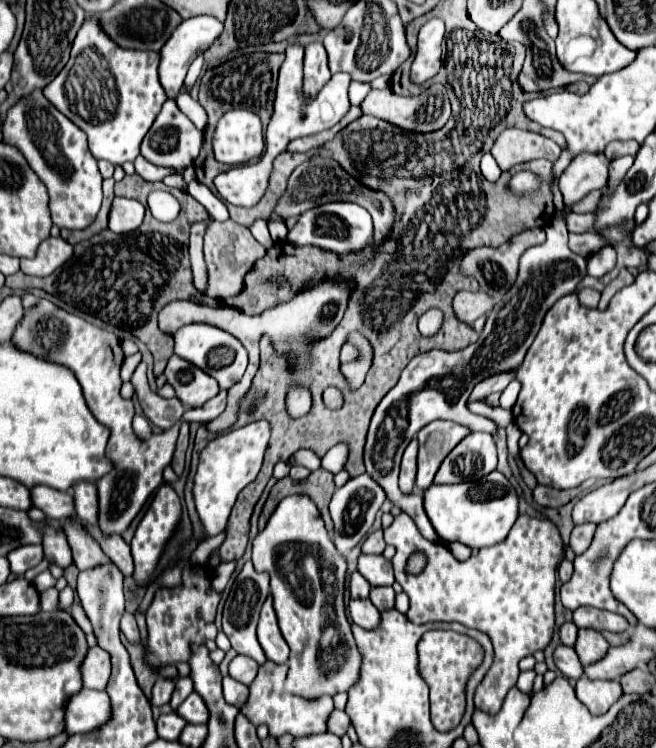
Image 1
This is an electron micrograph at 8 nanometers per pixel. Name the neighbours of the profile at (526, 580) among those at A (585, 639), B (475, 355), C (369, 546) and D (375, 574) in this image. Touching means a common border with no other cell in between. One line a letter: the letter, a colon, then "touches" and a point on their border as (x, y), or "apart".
A: apart
B: touches (418, 530)
C: touches (383, 537)
D: touches (393, 570)

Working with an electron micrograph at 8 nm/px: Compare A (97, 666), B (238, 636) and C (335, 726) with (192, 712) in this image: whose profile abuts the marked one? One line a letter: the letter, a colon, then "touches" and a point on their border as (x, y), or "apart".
A: apart
B: apart
C: apart

